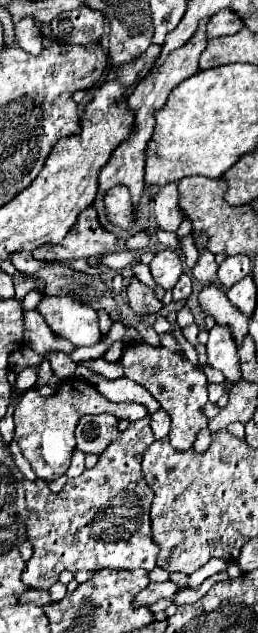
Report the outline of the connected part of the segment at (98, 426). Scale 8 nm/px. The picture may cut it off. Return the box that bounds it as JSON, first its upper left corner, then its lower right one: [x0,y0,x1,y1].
[75,413,119,453]

